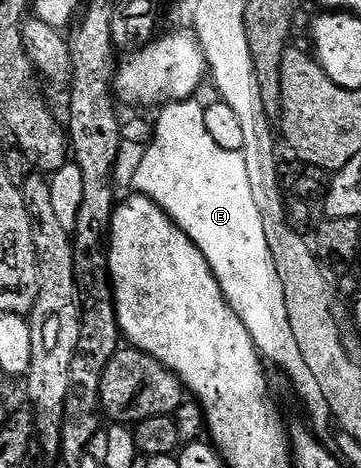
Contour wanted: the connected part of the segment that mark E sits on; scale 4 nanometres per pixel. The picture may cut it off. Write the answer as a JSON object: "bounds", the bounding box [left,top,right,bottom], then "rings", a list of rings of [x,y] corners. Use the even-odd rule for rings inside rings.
{"bounds":[133,100,333,438],"rings":[[[196,100],[170,102],[160,108],[157,121],[154,122],[154,138],[146,146],[145,153],[142,155],[133,175],[133,185],[138,194],[143,197],[149,197],[157,204],[157,206],[168,215],[181,230],[191,239],[191,243],[195,243],[195,247],[199,247],[199,251],[203,251],[203,259],[207,259],[207,263],[211,267],[211,271],[215,275],[215,279],[219,283],[219,287],[223,291],[223,295],[227,299],[229,306],[235,311],[235,315],[239,315],[239,319],[243,323],[243,327],[247,327],[247,331],[251,335],[251,339],[255,343],[257,352],[261,354],[266,362],[271,361],[278,365],[285,372],[285,377],[289,380],[289,385],[293,388],[295,396],[301,400],[301,409],[305,412],[304,420],[310,429],[317,434],[318,437],[328,438],[329,425],[333,421],[333,412],[331,407],[327,407],[327,398],[323,395],[322,389],[319,388],[319,382],[315,379],[311,366],[305,362],[303,351],[299,351],[299,342],[295,339],[295,334],[291,332],[291,319],[287,319],[287,299],[283,299],[283,283],[279,283],[279,271],[275,271],[275,259],[271,255],[271,247],[267,247],[267,234],[263,232],[263,218],[259,216],[259,207],[255,207],[255,195],[251,192],[251,182],[248,180],[248,170],[245,156],[242,152],[227,151],[226,148],[220,147],[212,138],[210,131],[207,129],[206,115],[204,106],[195,103]]]}

